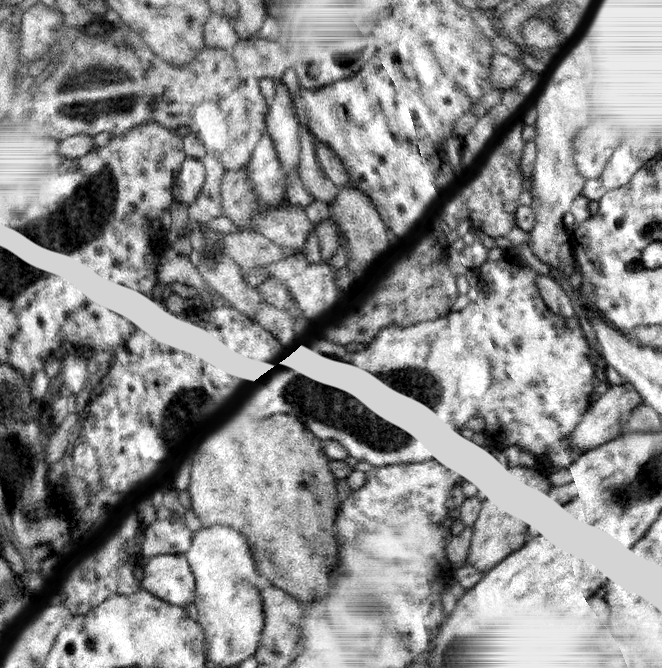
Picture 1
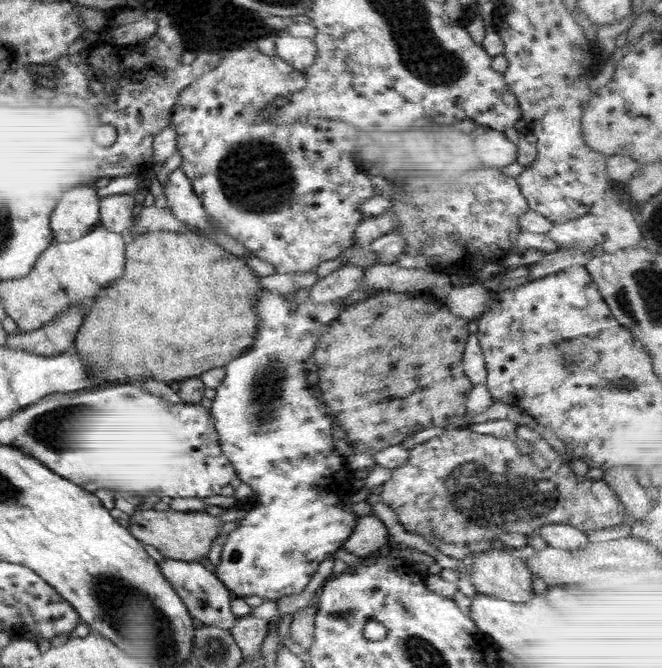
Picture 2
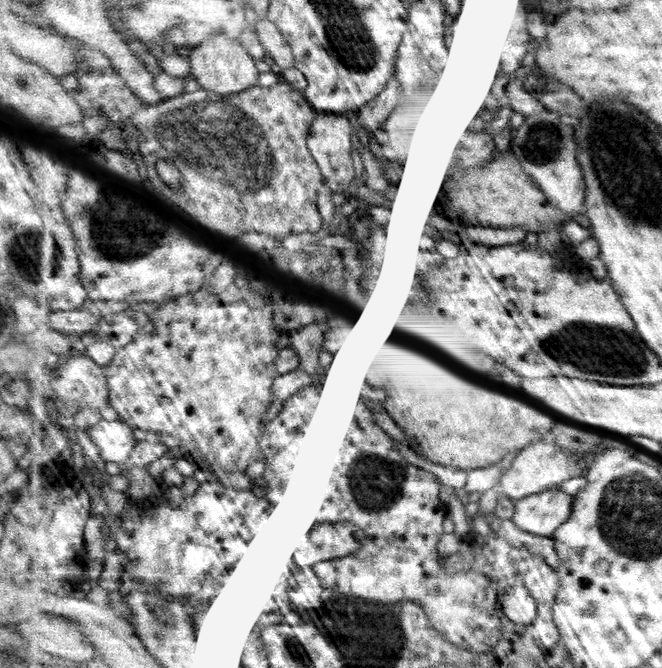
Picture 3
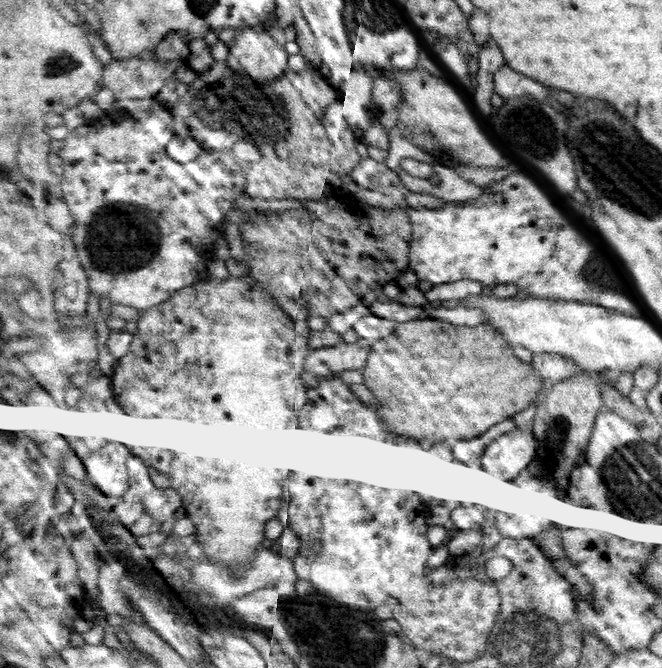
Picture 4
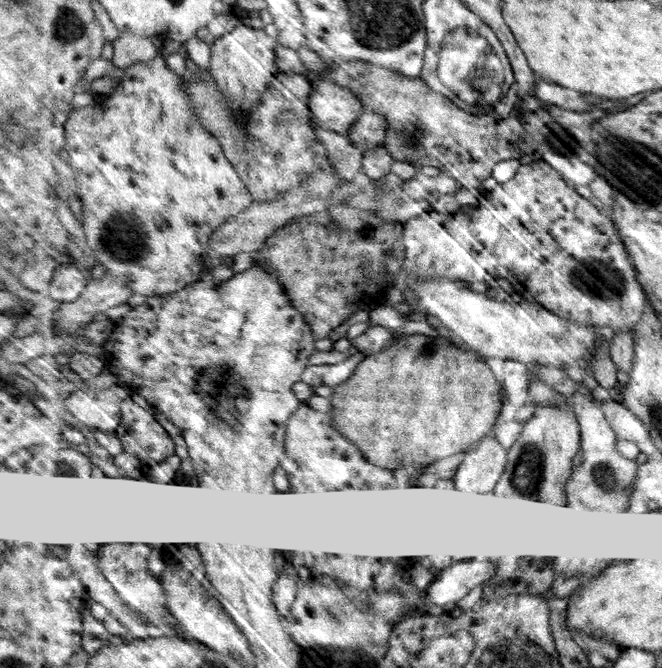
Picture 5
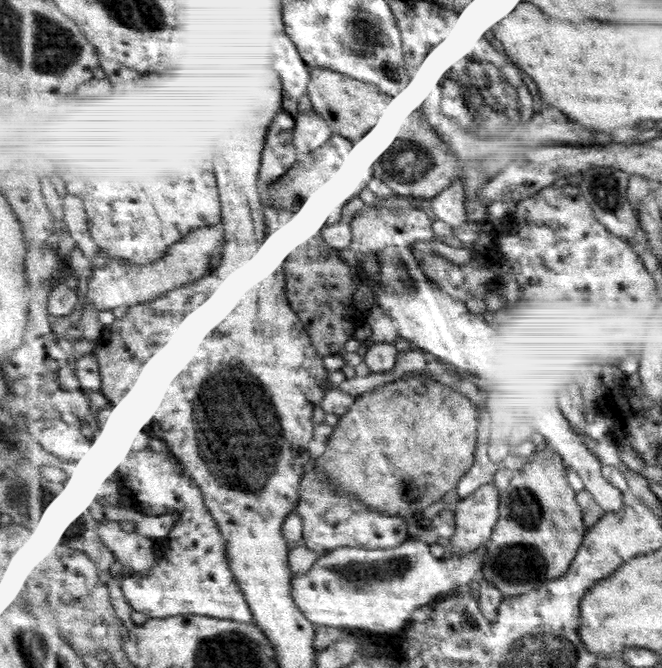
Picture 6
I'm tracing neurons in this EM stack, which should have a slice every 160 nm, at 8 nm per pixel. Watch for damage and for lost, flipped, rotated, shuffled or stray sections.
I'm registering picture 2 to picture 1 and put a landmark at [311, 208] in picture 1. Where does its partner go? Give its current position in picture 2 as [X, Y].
[491, 254]

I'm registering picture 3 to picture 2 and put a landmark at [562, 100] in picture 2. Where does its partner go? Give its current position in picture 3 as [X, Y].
[37, 473]

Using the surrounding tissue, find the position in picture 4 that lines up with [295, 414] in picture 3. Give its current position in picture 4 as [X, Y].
[315, 396]

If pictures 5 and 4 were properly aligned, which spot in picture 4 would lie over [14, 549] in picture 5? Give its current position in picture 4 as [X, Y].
[13, 547]

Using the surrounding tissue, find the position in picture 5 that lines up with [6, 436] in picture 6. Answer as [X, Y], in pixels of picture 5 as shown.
[25, 405]

